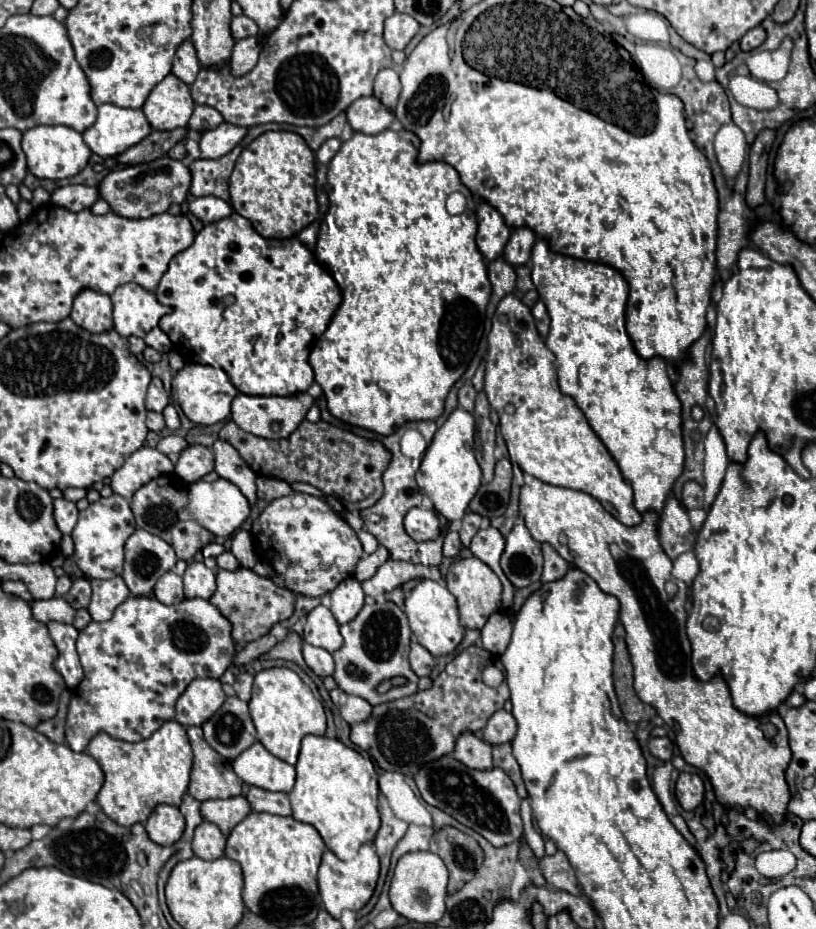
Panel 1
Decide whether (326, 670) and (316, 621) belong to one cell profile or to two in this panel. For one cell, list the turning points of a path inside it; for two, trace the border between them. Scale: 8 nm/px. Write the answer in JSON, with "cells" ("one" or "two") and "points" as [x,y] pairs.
{"cells":"two","points":[[304,643],[311,644],[311,646],[318,646],[319,648],[324,648],[325,650],[327,650],[327,652],[330,652],[333,655]]}

